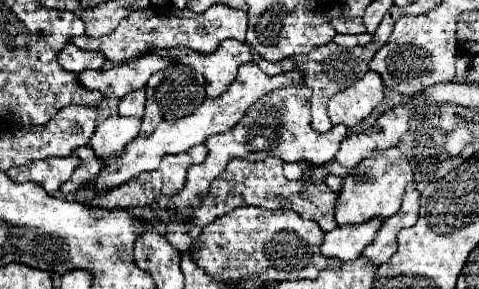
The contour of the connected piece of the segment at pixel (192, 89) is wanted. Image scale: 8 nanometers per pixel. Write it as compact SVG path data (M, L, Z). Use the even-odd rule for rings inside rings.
M173 63L165 71L151 75L147 83L147 107L143 115L141 125L141 137L147 137L155 131L159 121L163 119L175 119L175 117L187 117L195 111L199 103L205 101L205 77L197 71L193 71L189 65Z

